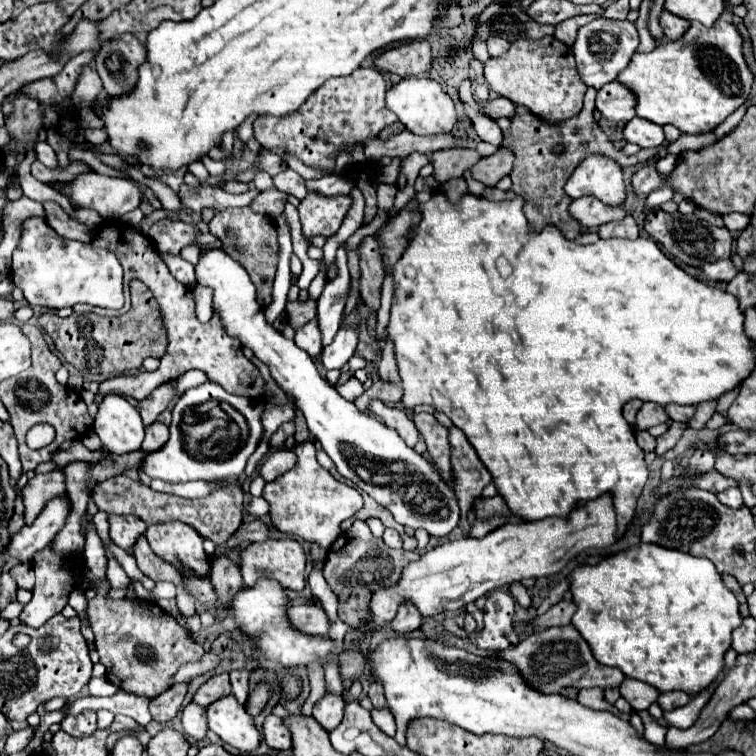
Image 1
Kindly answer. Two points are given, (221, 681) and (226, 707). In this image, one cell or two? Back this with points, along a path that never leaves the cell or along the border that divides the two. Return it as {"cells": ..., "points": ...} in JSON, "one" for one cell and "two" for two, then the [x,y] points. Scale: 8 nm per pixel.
{"cells":"two","points":[[207,707],[209,707],[213,702],[217,702],[217,700],[225,698],[225,696],[232,695]]}

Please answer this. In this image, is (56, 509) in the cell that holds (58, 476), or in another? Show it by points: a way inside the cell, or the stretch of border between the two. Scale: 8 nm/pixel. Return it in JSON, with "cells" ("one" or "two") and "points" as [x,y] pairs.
{"cells":"two","points":[[26,525],[32,525],[32,523],[35,522],[35,520],[40,516],[40,511],[43,511],[44,507],[52,499],[67,497]]}

